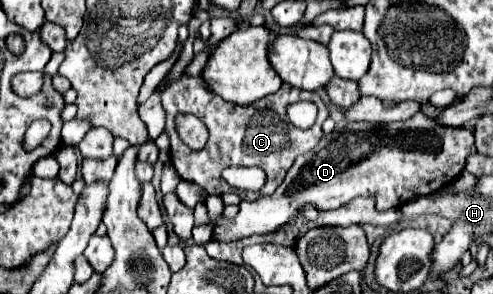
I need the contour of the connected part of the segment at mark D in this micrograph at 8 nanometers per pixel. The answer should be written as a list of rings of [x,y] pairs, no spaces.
[[[417,112],[407,122],[395,124],[371,124],[371,122],[341,122],[335,130],[319,140],[309,152],[301,154],[293,166],[289,168],[283,184],[269,196],[261,196],[257,200],[243,200],[241,210],[235,218],[219,216],[215,220],[209,218],[205,202],[195,206],[195,226],[213,224],[213,240],[217,242],[235,242],[253,234],[271,234],[281,226],[293,222],[305,206],[315,206],[317,210],[335,210],[357,196],[375,196],[377,210],[385,212],[389,208],[401,208],[409,200],[417,196],[431,196],[439,192],[447,184],[451,184],[465,168],[465,156],[475,154],[473,132],[463,126],[443,126],[435,122],[435,118]]]

